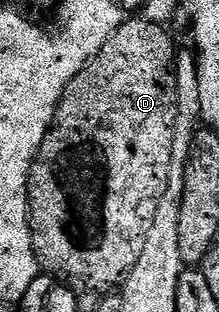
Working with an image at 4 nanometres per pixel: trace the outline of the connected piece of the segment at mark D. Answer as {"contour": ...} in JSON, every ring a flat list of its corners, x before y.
{"contour":[[141,16,126,19,125,23,112,34,111,39,107,40,100,52,84,66,83,71,79,72,79,75,75,76,75,79,71,80,71,84,64,90,52,124,49,125,47,136,44,137,43,144,40,145,40,150,36,154,36,160,29,170,29,227,32,228,32,244,37,252,38,265,48,275,59,278,72,286,74,291,86,290,89,294,104,296,114,289,112,286,120,287,124,283,139,260,144,245,147,244,147,232,151,232,156,209,159,208,161,198,165,195,169,182,174,126,178,114,175,74,177,51,175,52,175,44,166,30,168,29,162,23,153,22]]}

